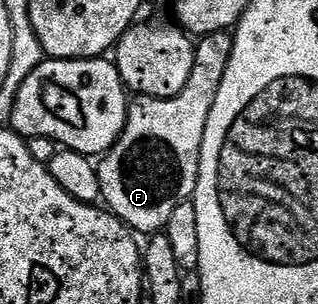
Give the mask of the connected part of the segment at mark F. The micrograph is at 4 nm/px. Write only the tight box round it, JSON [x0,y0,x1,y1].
[99,32,231,235]

